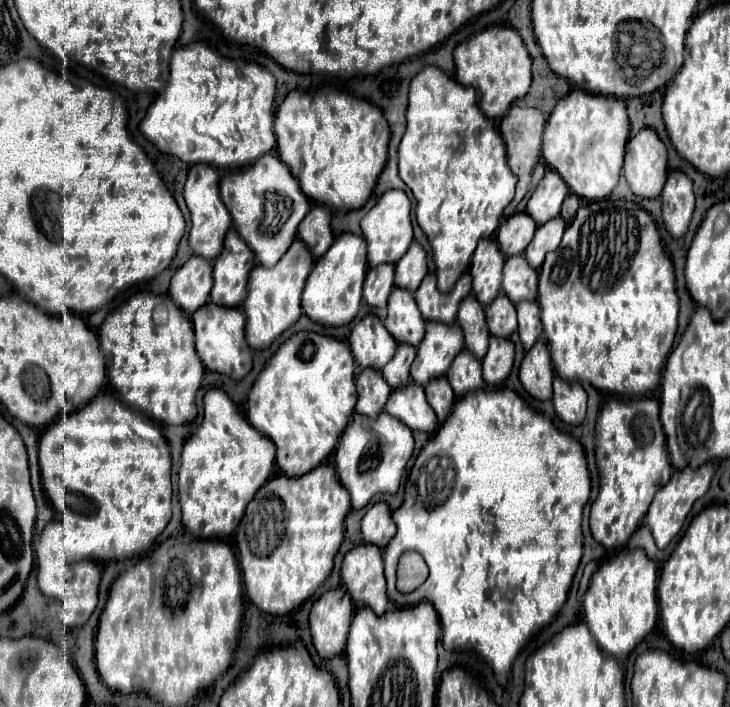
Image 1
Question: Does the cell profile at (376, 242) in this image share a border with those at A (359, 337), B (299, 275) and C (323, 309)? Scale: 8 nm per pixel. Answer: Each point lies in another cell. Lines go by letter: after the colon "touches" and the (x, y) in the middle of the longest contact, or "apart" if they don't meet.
A: apart
B: apart
C: touches (366, 251)

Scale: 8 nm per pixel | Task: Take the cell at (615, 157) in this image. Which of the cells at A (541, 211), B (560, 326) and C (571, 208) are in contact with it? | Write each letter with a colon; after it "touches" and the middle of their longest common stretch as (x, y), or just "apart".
A: touches (559, 177)
B: touches (594, 200)
C: touches (576, 196)

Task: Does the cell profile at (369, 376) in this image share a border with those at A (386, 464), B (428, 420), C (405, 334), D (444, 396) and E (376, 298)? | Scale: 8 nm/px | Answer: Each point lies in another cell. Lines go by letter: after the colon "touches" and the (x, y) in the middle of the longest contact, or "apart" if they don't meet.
A: touches (367, 416)
B: touches (387, 399)
C: apart
D: apart
E: apart

